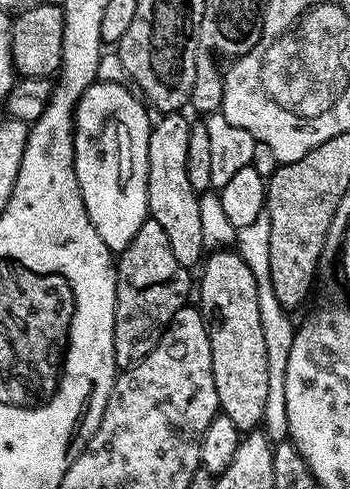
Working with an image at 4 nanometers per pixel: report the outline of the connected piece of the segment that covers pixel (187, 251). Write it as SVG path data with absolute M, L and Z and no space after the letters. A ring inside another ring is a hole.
M165 113L160 116L158 123L156 120L152 124L147 145L147 197L149 218L159 221L159 226L167 232L167 241L171 241L171 249L175 252L179 265L193 269L202 262L207 248L199 218L199 193L191 189L191 181L187 181L187 141L191 123L183 116L181 113Z

